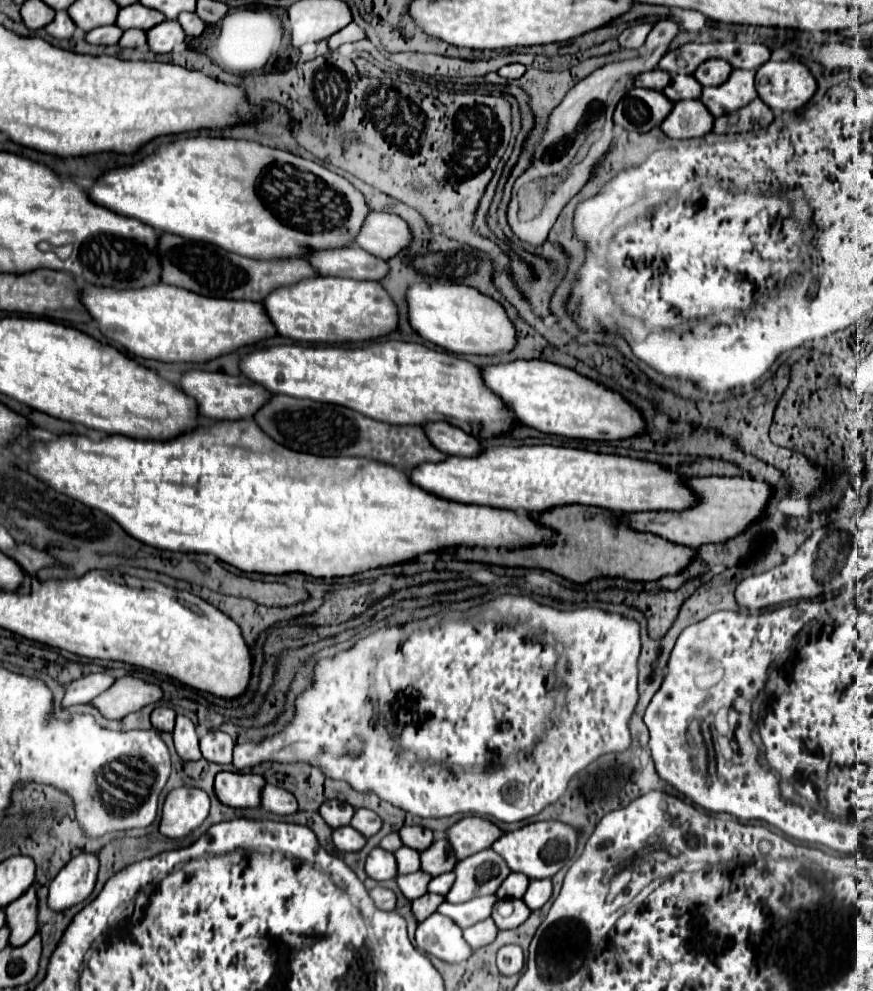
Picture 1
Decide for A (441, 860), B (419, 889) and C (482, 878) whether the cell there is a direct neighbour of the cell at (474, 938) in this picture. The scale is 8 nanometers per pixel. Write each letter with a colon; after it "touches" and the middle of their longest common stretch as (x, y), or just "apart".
A: apart
B: apart
C: apart

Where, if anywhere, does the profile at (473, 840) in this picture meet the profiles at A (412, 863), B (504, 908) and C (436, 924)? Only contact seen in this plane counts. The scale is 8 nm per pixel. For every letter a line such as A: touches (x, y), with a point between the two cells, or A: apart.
A: apart
B: apart
C: apart

